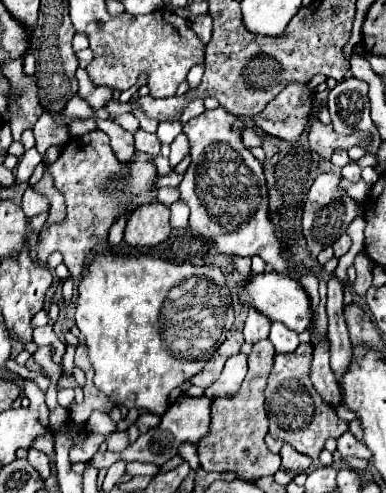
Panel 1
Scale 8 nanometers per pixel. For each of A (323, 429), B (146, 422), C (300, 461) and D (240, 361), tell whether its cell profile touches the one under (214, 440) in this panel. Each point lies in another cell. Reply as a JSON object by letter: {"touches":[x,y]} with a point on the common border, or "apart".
{"A":{"touches":[264,394]},"B":"apart","C":{"touches":[280,459]},"D":{"touches":[240,384]}}

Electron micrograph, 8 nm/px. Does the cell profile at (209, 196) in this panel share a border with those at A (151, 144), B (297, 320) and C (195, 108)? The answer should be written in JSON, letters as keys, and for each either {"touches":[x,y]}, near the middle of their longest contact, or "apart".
{"A":"apart","B":{"touches":[279,272]},"C":{"touches":[194,117]}}

